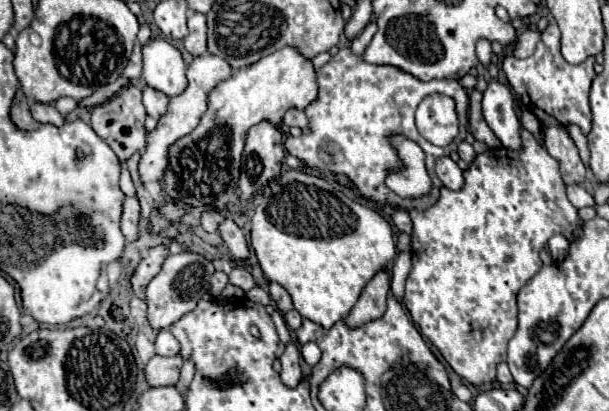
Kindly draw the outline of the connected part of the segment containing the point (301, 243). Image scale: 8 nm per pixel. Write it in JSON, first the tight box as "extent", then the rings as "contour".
{"extent":[251,170,397,328],"contour":[[[301,170],[285,172],[267,184],[261,196],[257,196],[251,224],[251,246],[255,248],[265,278],[279,282],[291,294],[295,310],[323,328],[331,328],[343,320],[361,296],[363,286],[397,254],[393,230],[381,214],[355,202],[341,186]]]}

